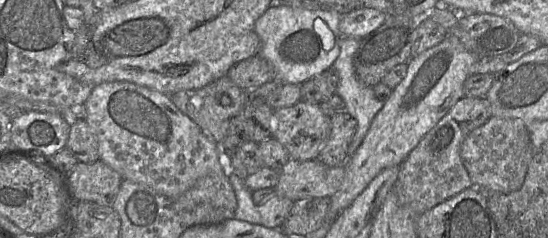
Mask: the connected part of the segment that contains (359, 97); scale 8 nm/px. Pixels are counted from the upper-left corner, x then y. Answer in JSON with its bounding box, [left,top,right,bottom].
[332,37,385,157]

